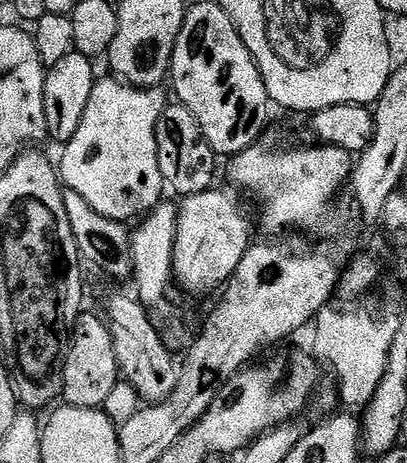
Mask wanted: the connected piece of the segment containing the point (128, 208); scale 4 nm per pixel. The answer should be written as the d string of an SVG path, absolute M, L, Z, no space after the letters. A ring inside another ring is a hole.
M114 76L96 80L93 95L89 95L89 107L85 107L85 115L81 119L81 127L77 127L77 135L66 142L61 161L61 181L64 186L89 203L93 211L105 215L114 221L131 223L131 220L142 218L151 210L158 207L164 200L165 186L161 167L157 163L157 123L161 119L163 110L169 104L169 98L163 94L162 88L140 89L128 85Z

